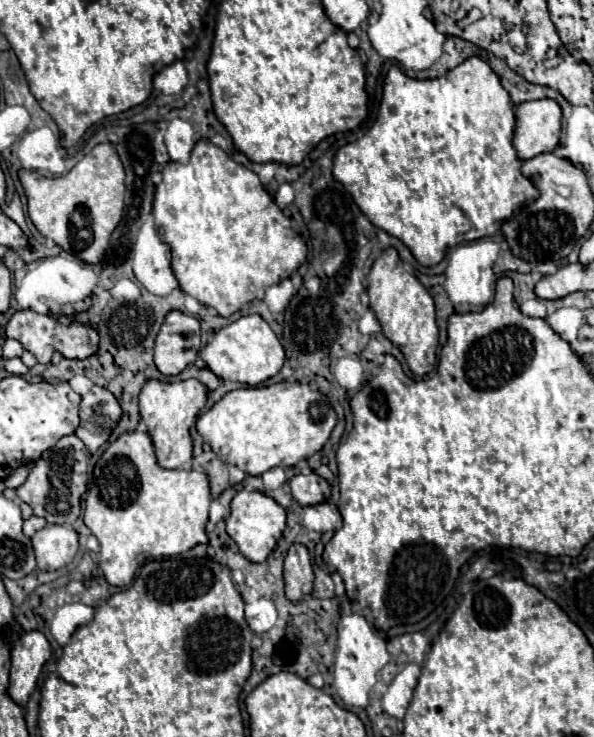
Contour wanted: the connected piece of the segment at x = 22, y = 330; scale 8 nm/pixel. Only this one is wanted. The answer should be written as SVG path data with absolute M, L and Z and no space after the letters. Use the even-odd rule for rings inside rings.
M31 308L15 312L5 328L5 334L7 334L7 338L19 340L21 346L25 350L29 350L31 354L35 354L35 358L41 364L49 364L53 352L61 352L69 360L85 360L85 358L97 354L97 350L99 350L99 332L95 328L91 328L89 324L81 324L77 320L73 320L69 324L61 324L51 314L37 314Z

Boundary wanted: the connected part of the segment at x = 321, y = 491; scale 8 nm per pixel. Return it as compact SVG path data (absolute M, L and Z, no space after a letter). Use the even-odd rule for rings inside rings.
M315 472L309 474L297 474L289 480L291 494L301 506L311 506L329 500L331 496L331 486L325 478L321 478Z

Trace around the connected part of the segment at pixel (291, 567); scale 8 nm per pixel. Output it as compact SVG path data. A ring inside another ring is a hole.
M293 544L285 556L285 594L297 602L313 592L315 574L311 568L311 556L303 544Z

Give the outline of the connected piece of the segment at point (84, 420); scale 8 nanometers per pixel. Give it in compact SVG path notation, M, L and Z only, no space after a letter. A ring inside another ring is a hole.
M93 386L79 404L81 424L75 430L75 436L83 440L89 452L95 452L109 440L111 430L121 418L121 406L109 390Z

